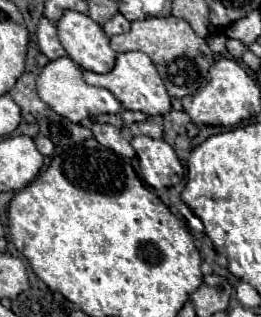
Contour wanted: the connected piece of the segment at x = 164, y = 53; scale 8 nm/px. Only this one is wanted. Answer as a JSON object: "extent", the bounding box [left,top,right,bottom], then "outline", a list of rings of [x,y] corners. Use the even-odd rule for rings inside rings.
{"extent":[110,16,214,98],"outline":[[[148,16],[144,20],[132,22],[130,30],[126,34],[118,34],[110,38],[110,46],[120,52],[132,52],[140,50],[150,56],[154,66],[158,68],[158,74],[164,80],[164,86],[172,98],[182,98],[188,94],[194,94],[198,88],[202,88],[208,82],[208,70],[214,64],[214,56],[206,44],[204,38],[196,36],[190,24],[182,18],[162,18],[162,16]]]}

